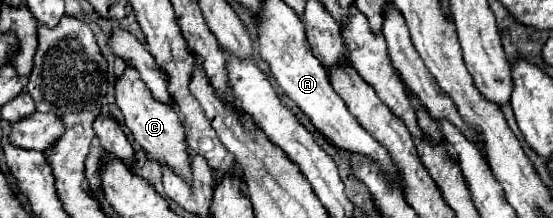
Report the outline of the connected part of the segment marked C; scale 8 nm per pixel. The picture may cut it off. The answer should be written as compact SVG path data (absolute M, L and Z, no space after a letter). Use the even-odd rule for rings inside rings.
M130 66L116 82L116 102L124 114L124 124L132 130L134 140L144 148L146 158L168 166L174 174L182 176L182 180L186 180L186 184L192 184L192 168L190 168L186 132L184 132L178 112L172 110L168 104L158 102L152 96L152 92L148 90L148 86L140 80L138 72Z

